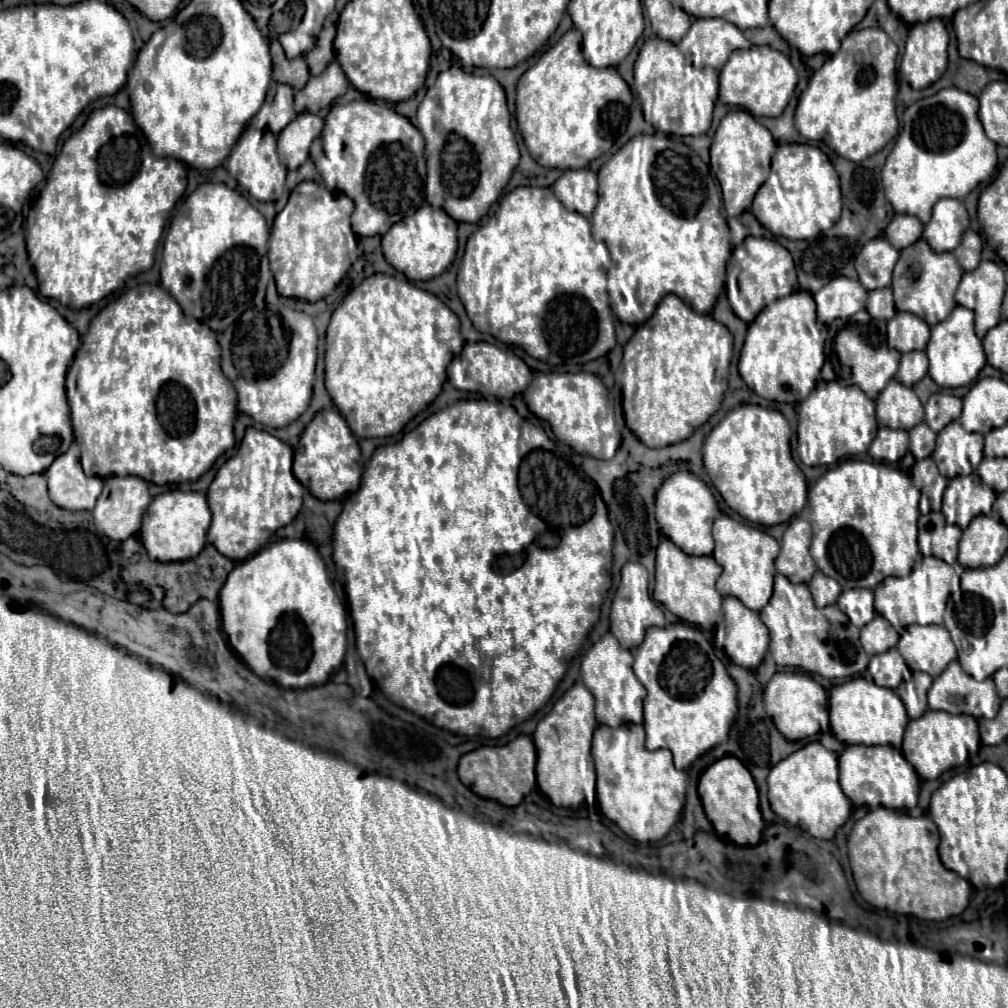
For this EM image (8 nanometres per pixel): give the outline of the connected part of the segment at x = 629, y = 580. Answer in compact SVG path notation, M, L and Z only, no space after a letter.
M626 563L622 567L622 579L620 579L620 585L618 585L616 593L614 593L612 607L610 607L610 631L620 641L620 645L624 649L634 649L636 645L642 643L644 631L648 627L652 627L652 625L664 627L666 619L664 619L662 609L650 599L650 593L648 593L648 571L640 563Z

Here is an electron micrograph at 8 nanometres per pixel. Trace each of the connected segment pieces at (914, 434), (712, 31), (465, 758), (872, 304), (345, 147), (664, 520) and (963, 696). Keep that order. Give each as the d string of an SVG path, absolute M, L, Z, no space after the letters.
M920 423L914 429L908 431L910 433L910 451L914 453L916 459L926 459L932 455L934 451L934 441L936 441L936 433L926 425Z
M696 19L696 29L700 29L702 63L712 69L722 69L732 51L752 47L742 31L724 19Z
M518 735L504 747L492 747L488 751L488 757L486 755L478 757L478 751L462 755L458 763L458 777L468 789L472 789L472 793L514 807L536 787L534 765L536 765L536 747L532 743L532 737Z
M874 289L874 293L870 293L868 303L866 303L866 311L874 317L874 319L890 319L896 315L896 307L894 307L894 299L890 289Z
M366 99L350 101L348 105L332 105L326 125L314 143L310 159L314 161L328 189L338 189L356 203L352 213L352 231L356 235L384 235L392 223L414 213L424 203L426 159L422 133L384 101Z
M678 471L670 475L656 493L656 520L660 531L672 539L684 553L690 555L712 555L712 523L720 515L716 499L708 485L690 471Z
M952 661L942 675L938 675L928 691L928 705L930 709L942 709L948 713L966 713L972 715L976 719L986 717L986 719L994 719L998 709L1000 709L1000 699L994 687L992 679L984 679L984 681L976 681L974 677L970 677L968 673L964 673L964 669L960 667L958 661Z

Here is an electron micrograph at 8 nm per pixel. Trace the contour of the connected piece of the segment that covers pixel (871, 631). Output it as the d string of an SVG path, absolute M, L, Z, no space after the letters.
M878 615L878 617L874 617L874 621L870 621L870 625L862 627L860 641L862 641L862 647L866 649L866 653L872 657L872 655L878 655L878 653L884 653L884 651L896 647L898 633L884 617Z

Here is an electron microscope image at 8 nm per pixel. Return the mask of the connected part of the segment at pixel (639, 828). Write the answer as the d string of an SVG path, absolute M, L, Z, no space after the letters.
M627 723L612 729L598 725L592 739L596 765L596 797L602 813L634 841L660 841L676 823L684 808L686 773L676 771L668 749L648 751L643 724Z

